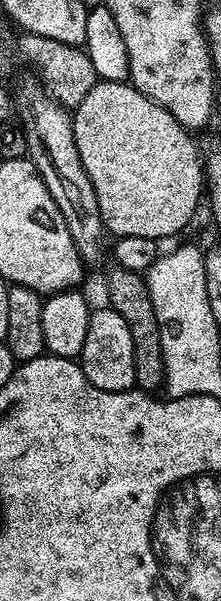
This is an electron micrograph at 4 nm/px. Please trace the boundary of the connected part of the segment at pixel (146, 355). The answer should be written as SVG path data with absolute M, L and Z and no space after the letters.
M112 268L105 287L109 290L108 306L113 308L131 329L131 345L135 349L135 384L140 390L157 393L162 390L165 381L165 366L163 365L163 345L159 337L159 321L155 317L155 305L151 305L149 284L138 272Z

